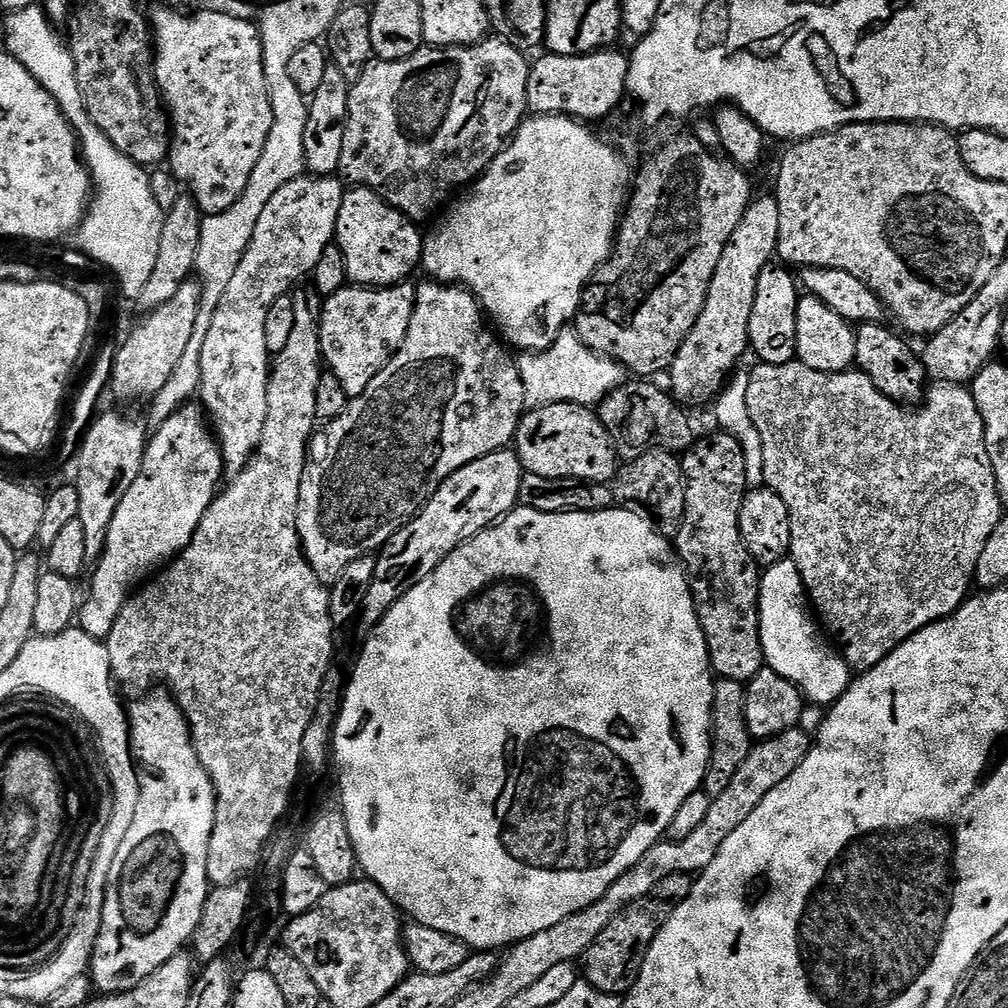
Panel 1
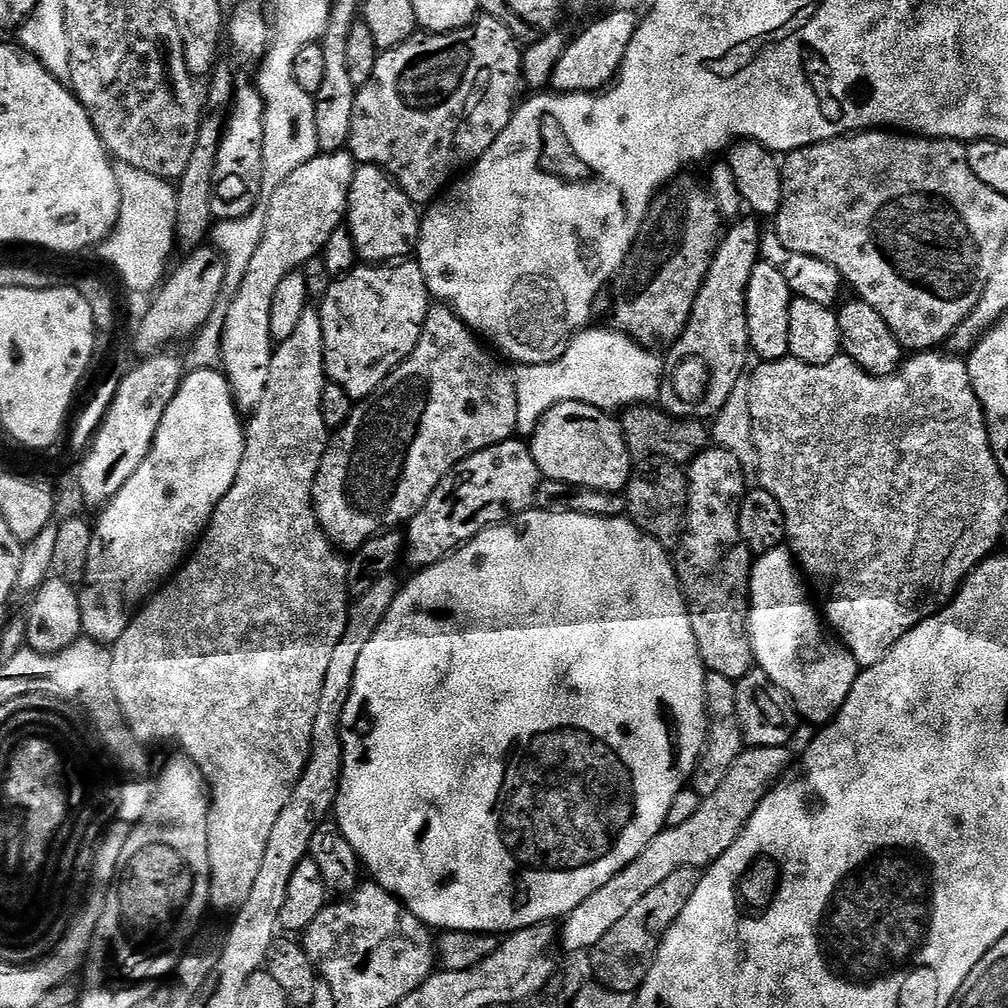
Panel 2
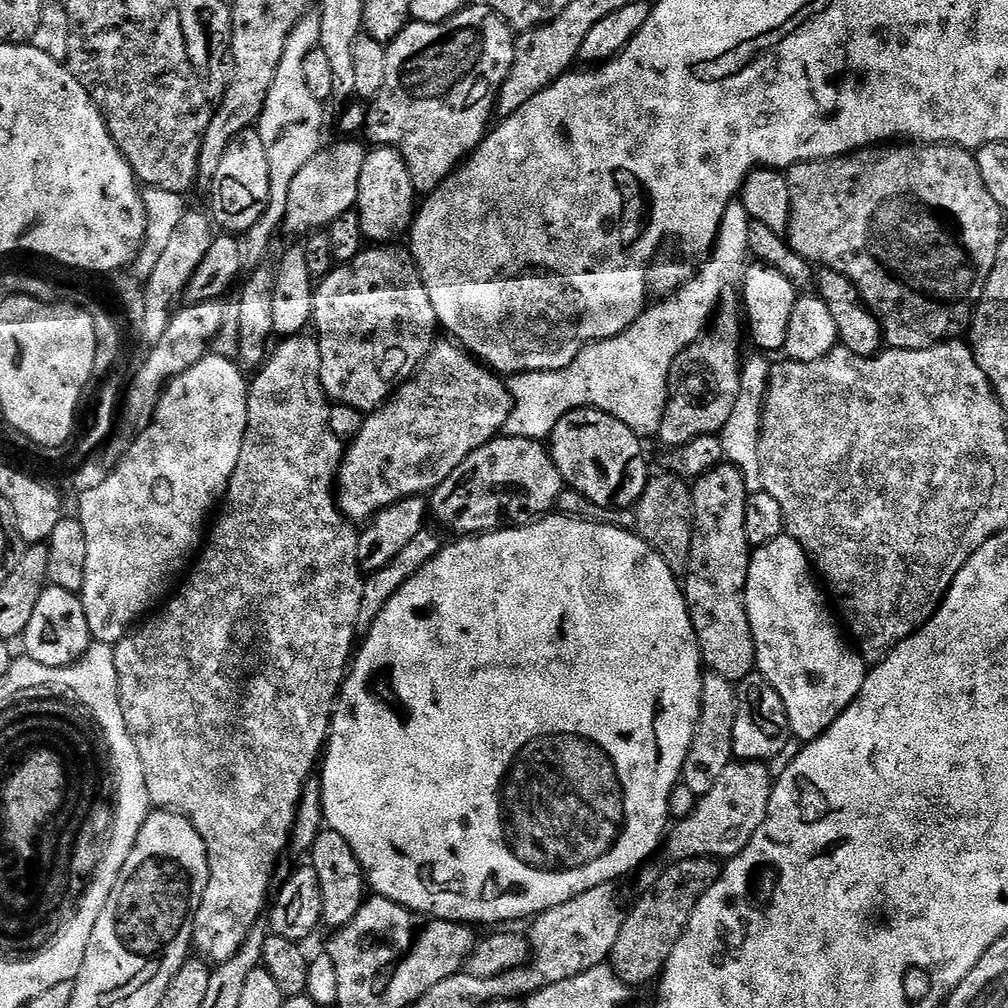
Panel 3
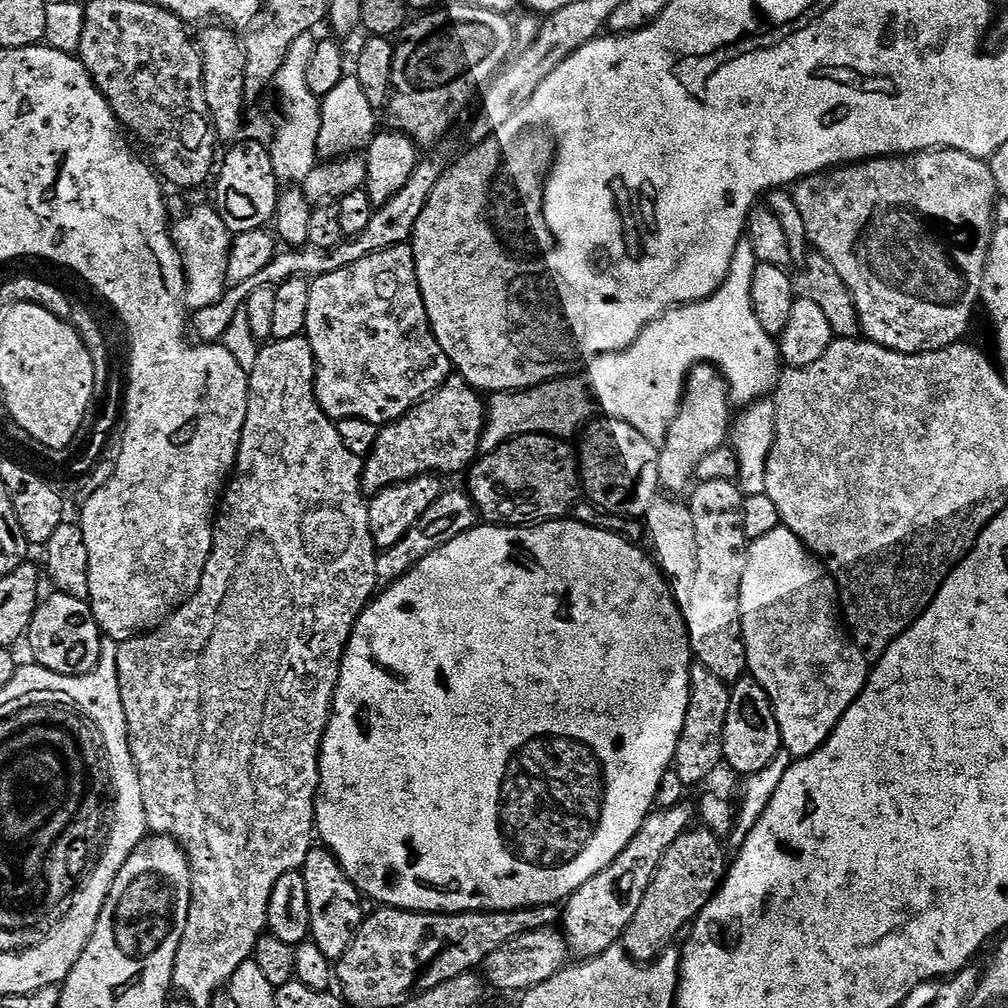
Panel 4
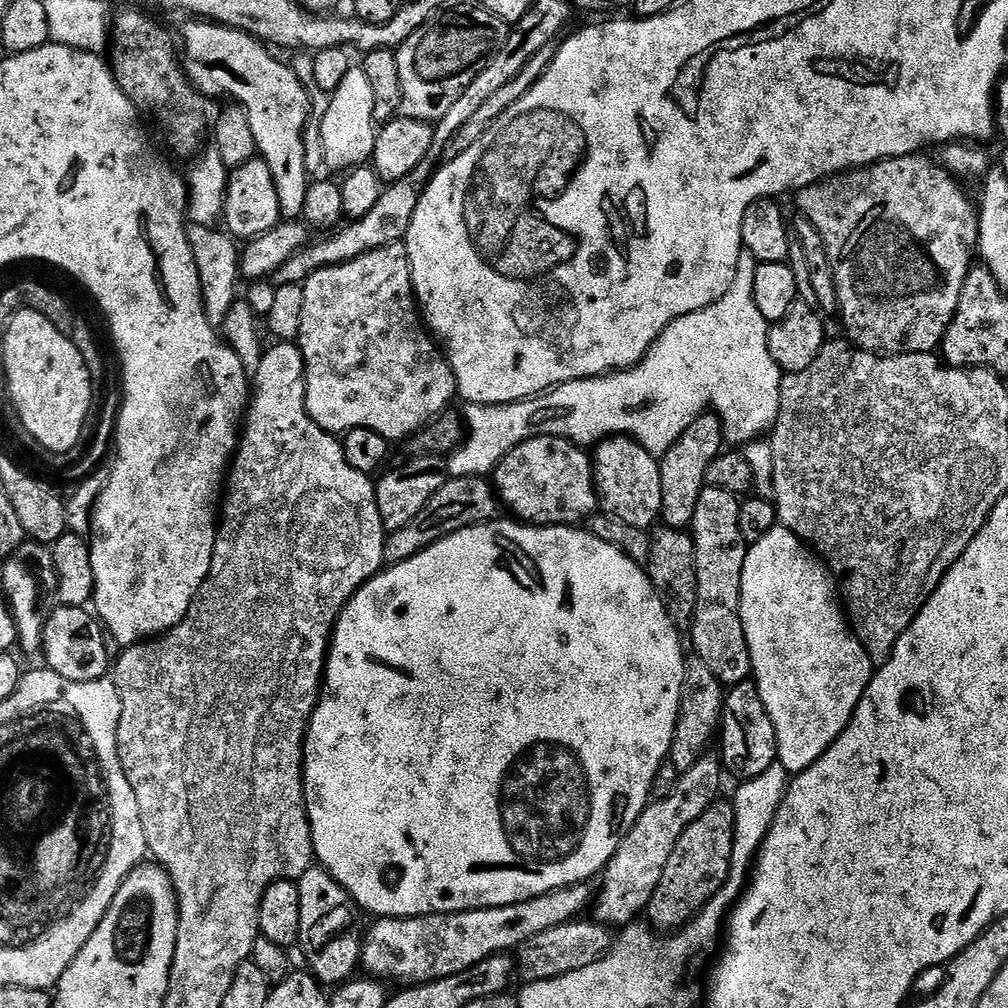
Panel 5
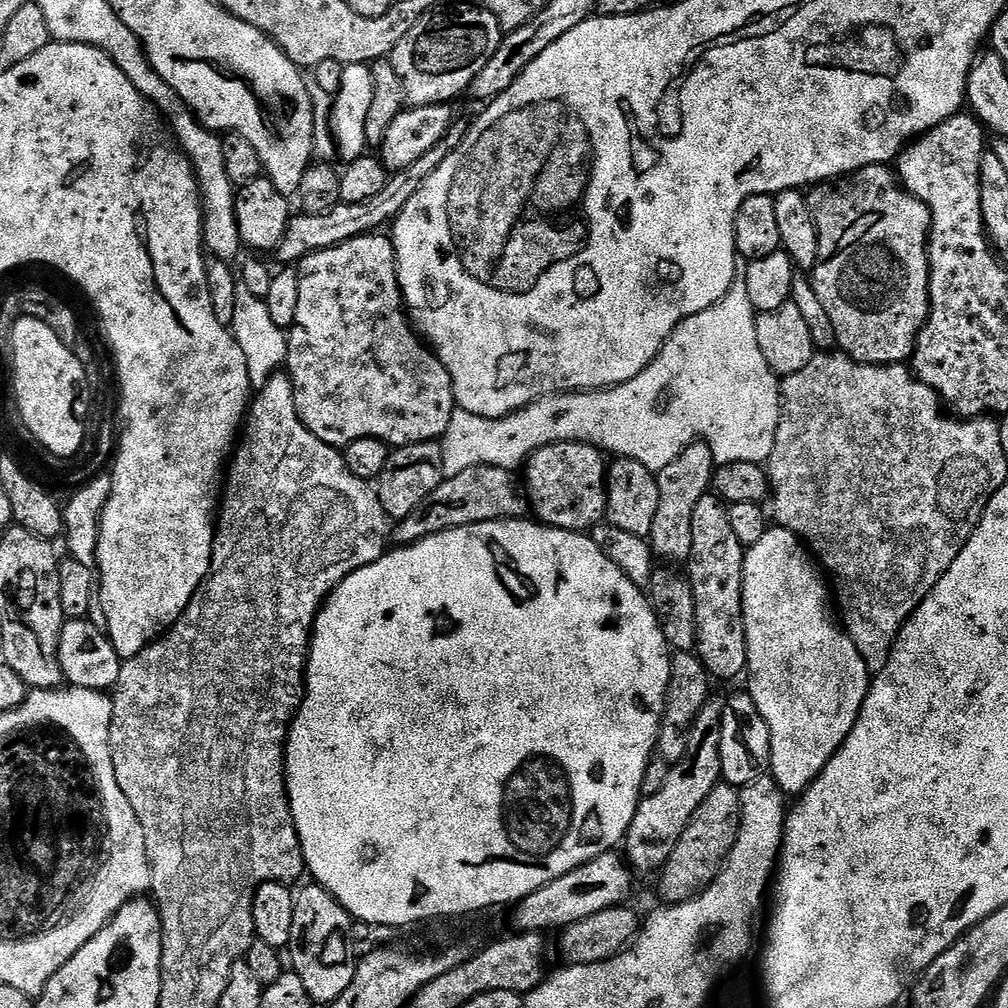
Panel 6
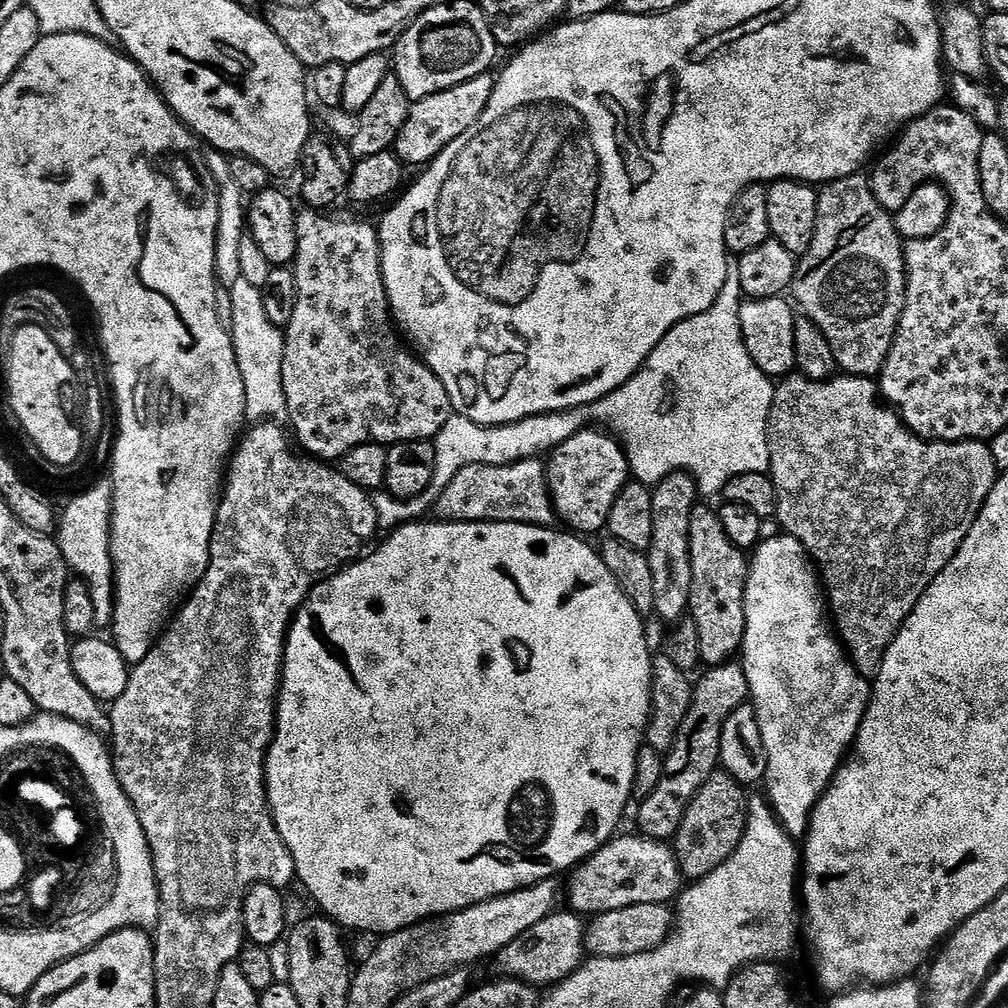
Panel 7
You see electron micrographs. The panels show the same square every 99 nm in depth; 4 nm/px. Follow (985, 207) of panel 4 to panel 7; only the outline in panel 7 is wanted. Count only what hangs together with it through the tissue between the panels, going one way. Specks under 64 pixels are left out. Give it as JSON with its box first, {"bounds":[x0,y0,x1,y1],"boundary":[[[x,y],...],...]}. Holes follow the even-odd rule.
{"bounds":[790,175,908,378],"boundary":[[[867,175],[834,180],[821,187],[819,194],[814,242],[810,242],[810,250],[799,257],[790,296],[795,307],[809,316],[822,334],[826,334],[826,342],[830,342],[830,350],[834,350],[836,367],[841,373],[876,378],[884,369],[904,309],[904,291],[908,281],[904,270],[905,241],[896,229],[893,213],[885,210],[878,198],[874,198]]]}

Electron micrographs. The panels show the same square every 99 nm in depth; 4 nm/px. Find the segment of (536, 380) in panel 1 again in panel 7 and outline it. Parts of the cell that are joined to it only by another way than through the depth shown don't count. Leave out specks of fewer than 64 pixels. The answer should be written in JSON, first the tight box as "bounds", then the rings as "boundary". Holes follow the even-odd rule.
{"bounds":[372,266,776,530],"boundary":[[[735,266],[729,267],[728,277],[722,286],[722,294],[718,294],[710,310],[678,322],[672,327],[670,334],[666,334],[666,338],[662,338],[662,342],[654,346],[654,350],[648,356],[648,363],[637,370],[622,387],[615,388],[610,394],[583,408],[547,412],[513,424],[479,424],[465,416],[452,415],[446,422],[446,426],[442,426],[442,430],[434,437],[436,465],[430,486],[422,495],[409,500],[398,500],[386,490],[377,491],[372,496],[377,525],[384,530],[395,530],[401,528],[403,524],[419,521],[423,517],[420,515],[427,508],[429,511],[435,505],[442,490],[446,490],[446,486],[454,482],[454,474],[458,474],[458,470],[466,466],[475,464],[502,466],[516,464],[519,460],[543,457],[551,453],[553,448],[562,446],[566,438],[574,438],[574,434],[584,431],[591,424],[603,426],[619,440],[624,447],[624,453],[628,455],[631,475],[639,483],[649,486],[654,486],[671,472],[688,472],[695,478],[701,497],[719,497],[723,493],[726,482],[730,482],[730,478],[738,478],[738,474],[768,472],[772,467],[772,445],[768,443],[768,419],[776,390],[773,381],[765,372],[758,370],[754,358],[750,358],[746,350],[740,325],[740,305],[745,299],[742,278],[738,278],[738,270]]]}

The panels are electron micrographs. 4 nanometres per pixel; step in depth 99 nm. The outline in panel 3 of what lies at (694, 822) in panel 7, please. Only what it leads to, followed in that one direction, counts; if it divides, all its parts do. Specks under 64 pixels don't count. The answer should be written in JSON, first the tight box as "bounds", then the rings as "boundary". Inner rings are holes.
{"bounds":[610,856,721,984],"boundary":[[[695,856],[689,860],[669,863],[669,868],[656,880],[656,885],[637,902],[625,915],[622,930],[618,930],[618,940],[610,957],[610,967],[623,984],[648,984],[664,971],[666,962],[698,902],[720,878],[721,865],[710,856]]]}

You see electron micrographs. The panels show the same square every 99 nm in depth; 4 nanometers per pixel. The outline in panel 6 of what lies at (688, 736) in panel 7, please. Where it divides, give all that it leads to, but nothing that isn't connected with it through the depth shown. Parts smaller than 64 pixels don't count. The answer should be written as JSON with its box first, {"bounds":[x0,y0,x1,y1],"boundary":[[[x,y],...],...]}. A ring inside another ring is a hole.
{"bounds":[626,698,725,873],"boundary":[[[716,698],[709,699],[708,703],[702,706],[690,730],[686,754],[682,754],[680,761],[671,765],[662,790],[658,791],[658,794],[641,799],[626,837],[626,849],[628,848],[626,859],[637,873],[652,871],[655,873],[663,869],[670,854],[674,854],[674,846],[678,846],[678,838],[682,838],[682,830],[686,830],[694,810],[698,810],[698,806],[702,806],[702,802],[710,798],[710,790],[714,790],[714,786],[721,783],[720,727],[724,717],[724,706],[725,701]]]}

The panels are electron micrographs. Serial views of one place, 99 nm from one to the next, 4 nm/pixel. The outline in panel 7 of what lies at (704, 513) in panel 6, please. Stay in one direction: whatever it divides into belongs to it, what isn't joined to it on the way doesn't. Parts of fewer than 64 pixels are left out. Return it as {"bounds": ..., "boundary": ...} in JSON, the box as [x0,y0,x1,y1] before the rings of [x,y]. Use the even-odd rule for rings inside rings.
{"bounds":[688,506,750,665],"boundary":[[[698,506],[690,514],[690,602],[688,611],[698,630],[700,658],[705,665],[726,664],[744,647],[746,610],[744,591],[748,581],[750,560],[745,549],[734,546],[722,530],[719,511],[715,507]]]}

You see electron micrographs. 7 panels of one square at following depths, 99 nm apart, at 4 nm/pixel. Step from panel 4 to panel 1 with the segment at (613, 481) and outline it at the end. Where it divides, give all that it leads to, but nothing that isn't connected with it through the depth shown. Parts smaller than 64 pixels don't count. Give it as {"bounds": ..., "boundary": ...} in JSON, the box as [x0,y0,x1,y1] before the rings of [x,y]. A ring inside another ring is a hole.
{"bounds":[514,404,618,484],"boundary":[[[544,404],[541,408],[525,411],[521,416],[514,451],[529,473],[541,475],[542,478],[580,478],[607,484],[615,481],[618,471],[616,444],[612,441],[612,436],[613,433],[591,407],[583,404]]]}

